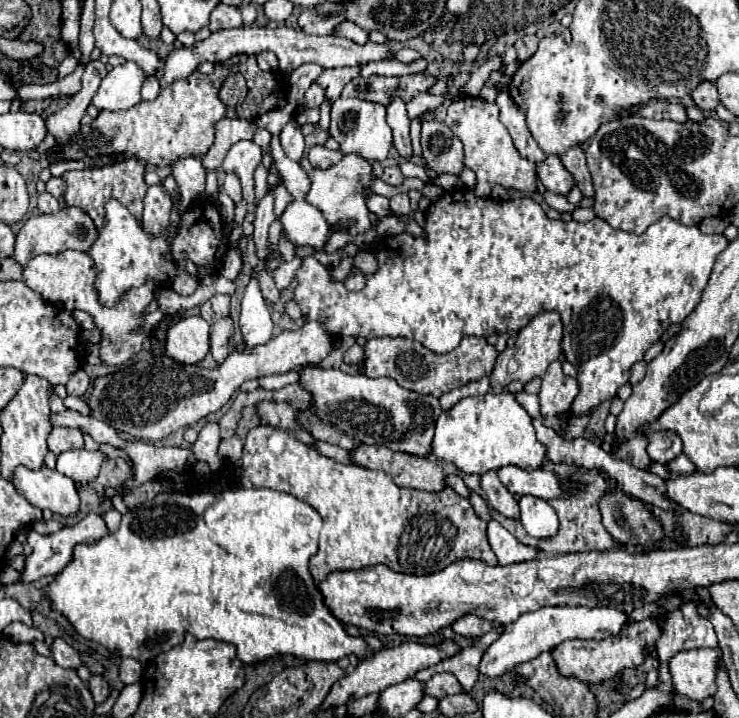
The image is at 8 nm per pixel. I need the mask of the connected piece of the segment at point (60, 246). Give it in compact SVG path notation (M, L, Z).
M60 208L54 214L40 214L26 220L22 230L16 236L16 248L14 248L14 260L24 266L32 256L36 254L58 254L64 250L80 250L86 252L90 244L96 240L96 226L80 208Z

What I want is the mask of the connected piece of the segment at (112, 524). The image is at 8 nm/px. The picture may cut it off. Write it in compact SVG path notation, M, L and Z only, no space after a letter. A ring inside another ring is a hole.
M112 508L112 510L108 510L108 512L104 514L104 522L106 522L106 526L108 526L108 532L110 532L110 534L114 534L114 532L116 532L116 528L120 526L120 518L122 518L122 514L120 514L120 512L116 512L114 508Z

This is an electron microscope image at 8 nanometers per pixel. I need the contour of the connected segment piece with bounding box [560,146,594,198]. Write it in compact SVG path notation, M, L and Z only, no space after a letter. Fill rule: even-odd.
M582 146L578 148L570 148L570 152L564 152L560 156L564 168L572 174L576 186L580 188L580 192L586 196L586 198L594 198L594 188L592 188L592 178L590 178L590 172L586 168L586 158L584 158L584 150Z

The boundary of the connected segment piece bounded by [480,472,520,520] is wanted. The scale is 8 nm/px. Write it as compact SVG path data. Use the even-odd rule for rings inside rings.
M486 472L486 474L482 476L480 486L482 486L484 492L488 494L488 502L490 502L500 514L504 514L506 518L514 518L514 520L520 518L520 506L518 506L516 498L502 486L502 482L500 482L498 476L496 476L496 472Z

